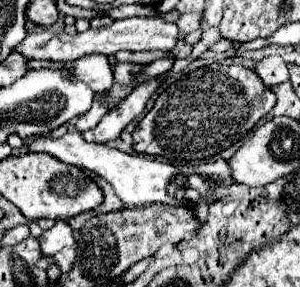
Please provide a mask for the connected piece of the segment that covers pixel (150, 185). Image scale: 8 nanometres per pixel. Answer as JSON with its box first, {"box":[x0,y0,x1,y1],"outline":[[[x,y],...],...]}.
{"box":[30,131,232,207],"outline":[[[78,131],[74,133],[66,133],[60,139],[48,139],[48,137],[38,137],[32,145],[30,151],[38,151],[38,153],[48,153],[56,159],[60,159],[62,163],[74,165],[74,167],[82,167],[88,173],[96,173],[98,177],[102,177],[106,183],[112,185],[116,197],[124,203],[124,207],[138,207],[138,205],[148,205],[148,203],[164,203],[164,205],[186,205],[192,207],[192,201],[184,197],[184,187],[186,187],[186,179],[192,173],[198,173],[202,177],[212,179],[212,189],[210,189],[210,197],[218,199],[220,195],[224,195],[224,189],[232,185],[230,179],[230,169],[226,161],[212,161],[210,169],[206,169],[206,165],[198,165],[198,167],[190,167],[190,165],[170,165],[170,163],[162,163],[158,159],[152,157],[144,157],[144,155],[128,155],[124,151],[118,151],[114,147],[108,145],[100,145],[100,143],[88,143],[82,139],[82,135]]]}

